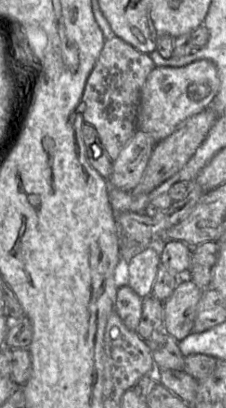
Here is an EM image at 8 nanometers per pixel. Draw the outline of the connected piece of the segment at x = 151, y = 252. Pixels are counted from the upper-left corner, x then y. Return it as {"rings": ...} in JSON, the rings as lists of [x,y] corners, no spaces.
{"rings":[[[159,245],[147,247],[128,263],[127,285],[143,299],[152,292],[159,264]]]}

